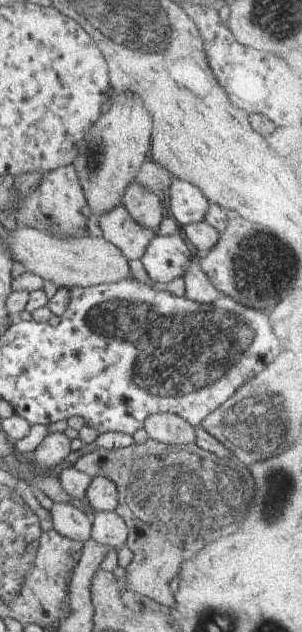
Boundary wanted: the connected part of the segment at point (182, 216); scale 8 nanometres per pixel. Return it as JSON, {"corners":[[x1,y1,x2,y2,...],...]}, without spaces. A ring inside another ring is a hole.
{"corners":[[175,180,166,195,170,198,170,212,182,228,205,220,211,203,195,184]]}

